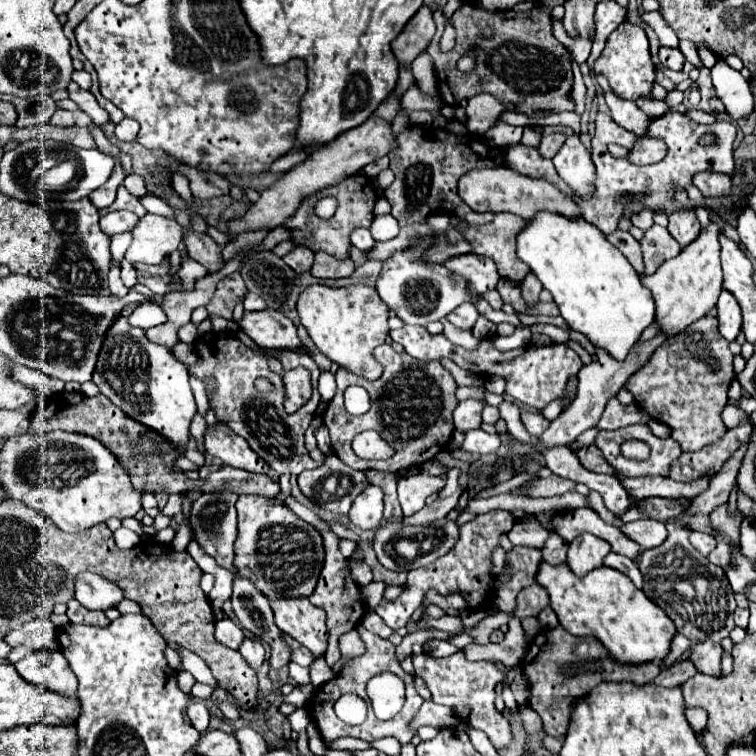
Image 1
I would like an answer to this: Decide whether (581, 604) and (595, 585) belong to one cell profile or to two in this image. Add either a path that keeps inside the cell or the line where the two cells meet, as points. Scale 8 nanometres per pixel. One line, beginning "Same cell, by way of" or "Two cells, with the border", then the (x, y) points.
Same cell, by way of (585, 593)

